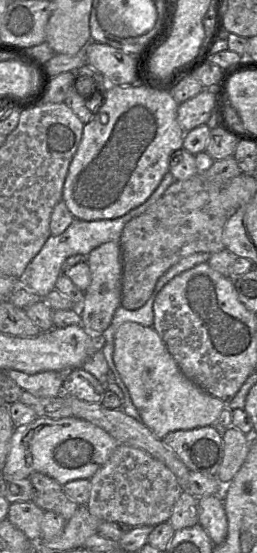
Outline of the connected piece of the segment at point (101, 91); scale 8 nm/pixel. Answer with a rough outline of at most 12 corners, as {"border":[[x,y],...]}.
{"border":[[88,64],[70,72],[64,103],[87,124],[109,85]]}

